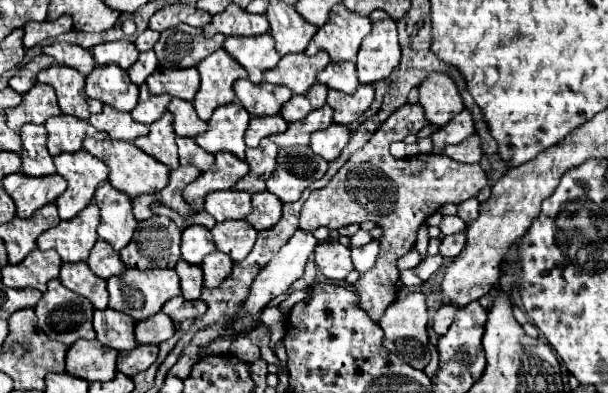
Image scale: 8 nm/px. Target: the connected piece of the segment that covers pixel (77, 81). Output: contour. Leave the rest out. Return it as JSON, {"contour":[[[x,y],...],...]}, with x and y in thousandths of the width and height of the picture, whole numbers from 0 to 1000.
{"contour":[[[82,168],[63,188],[63,209],[82,214],[92,229],[95,265],[105,290],[145,305],[150,290],[168,282],[169,262],[135,239],[138,193],[115,168]]]}

